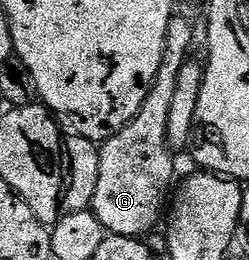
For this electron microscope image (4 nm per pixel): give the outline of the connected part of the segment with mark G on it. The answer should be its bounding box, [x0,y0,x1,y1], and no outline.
[90,16,195,238]

